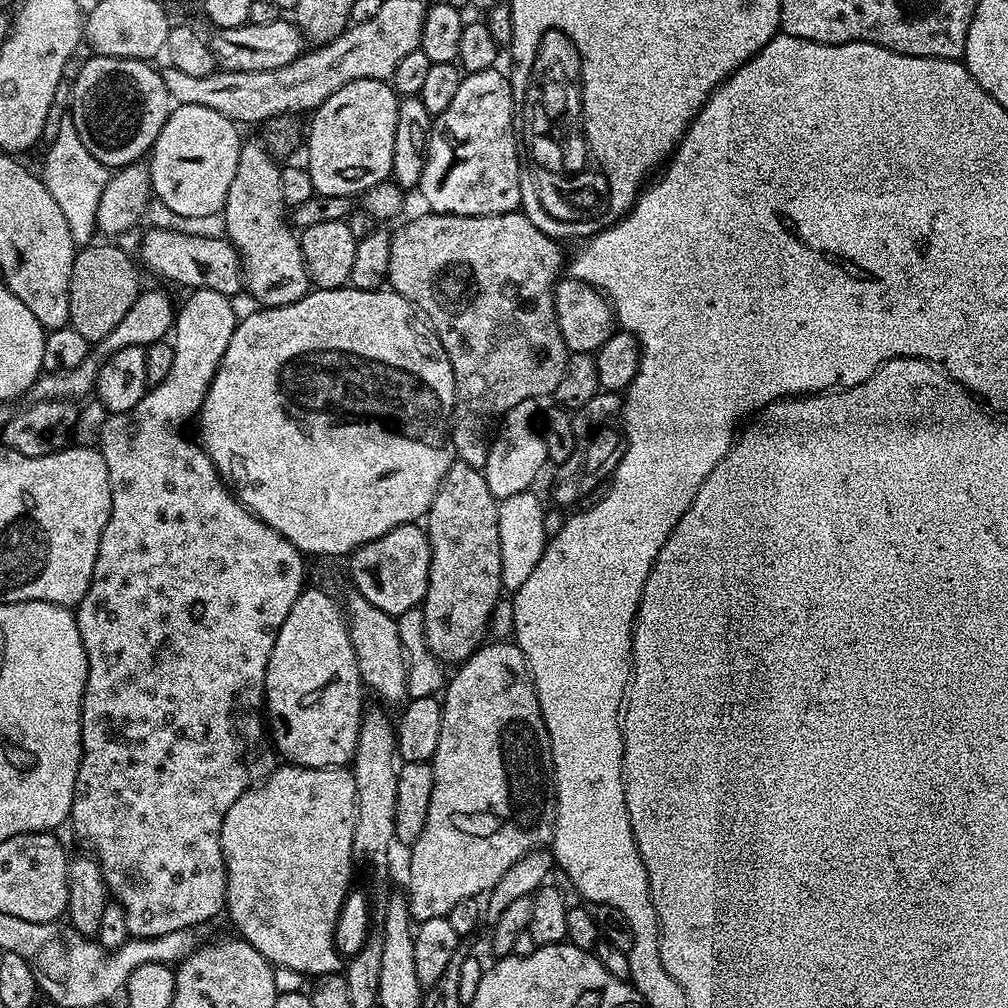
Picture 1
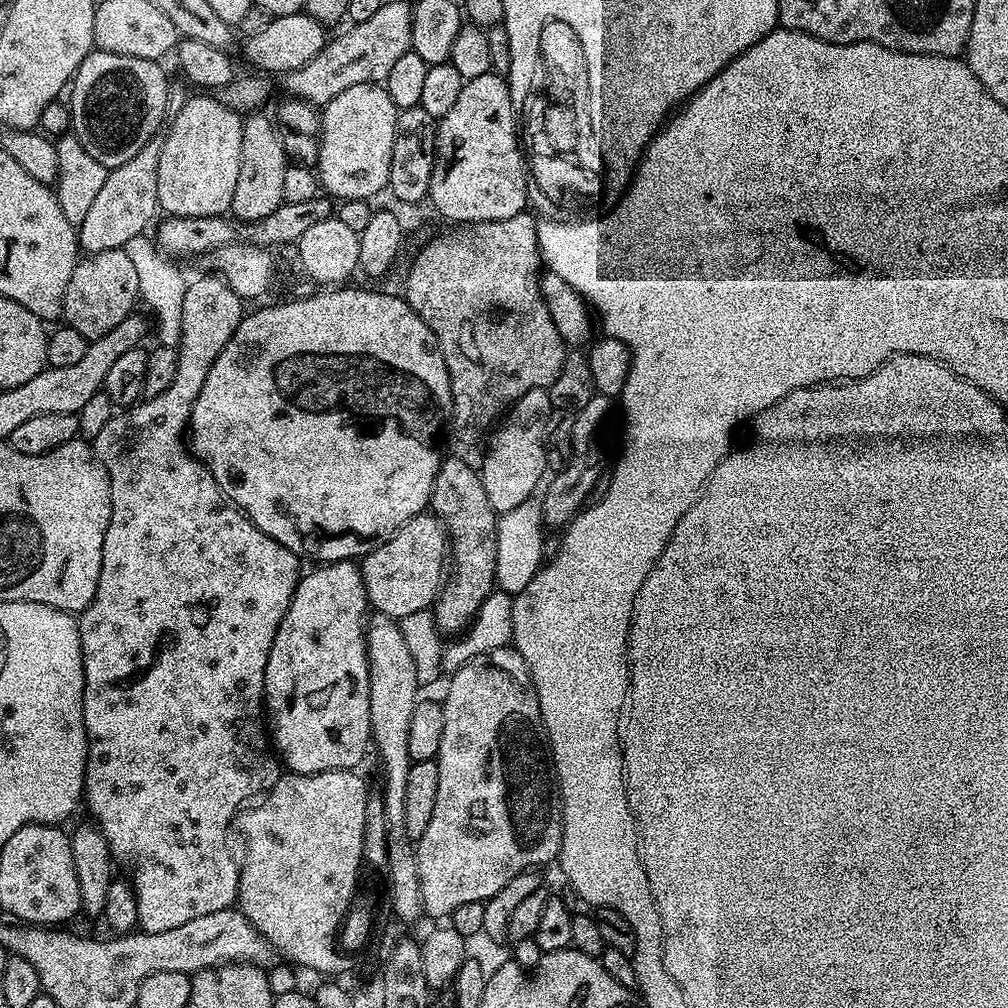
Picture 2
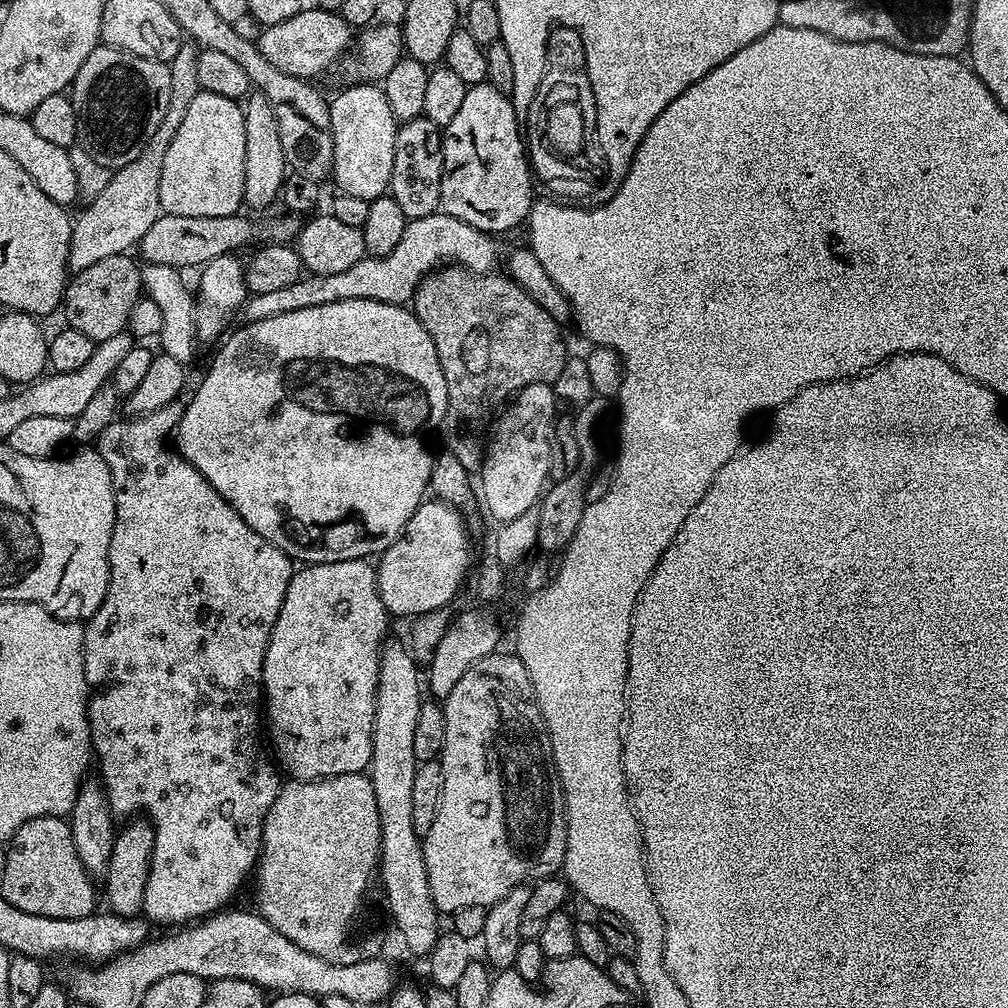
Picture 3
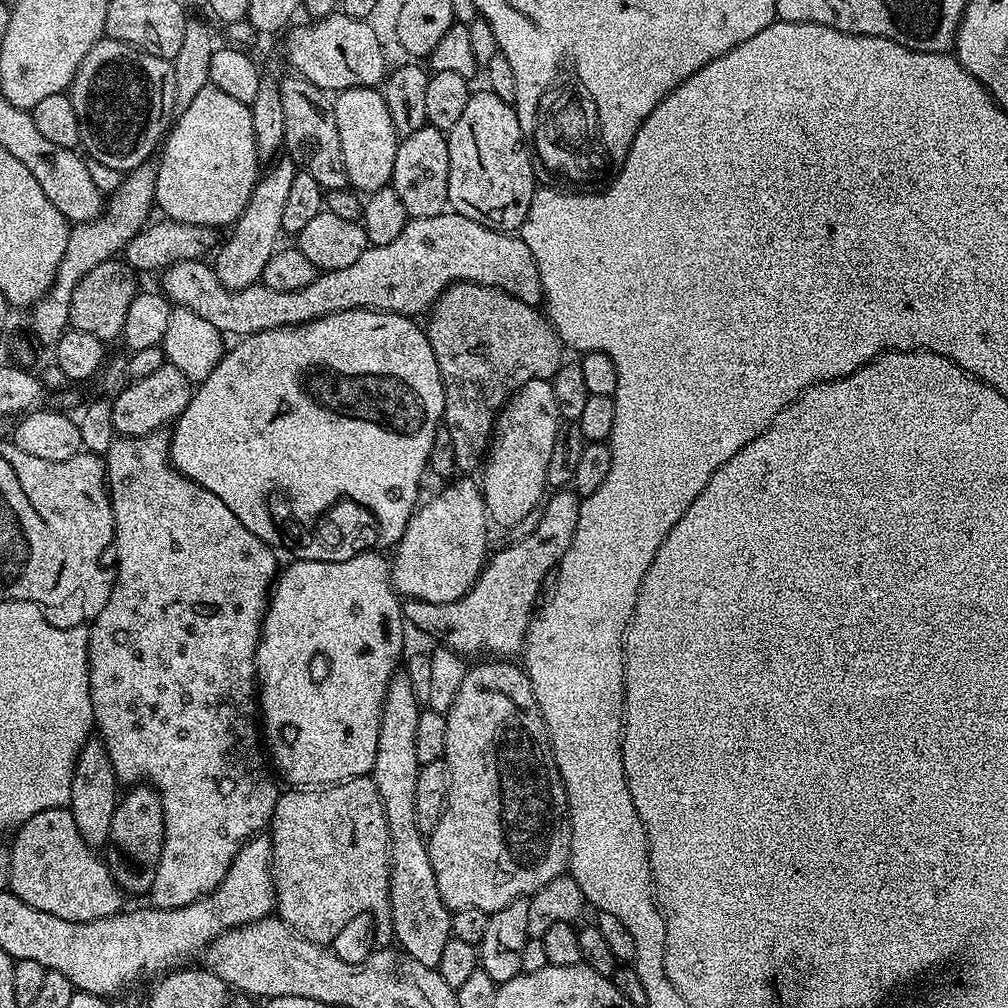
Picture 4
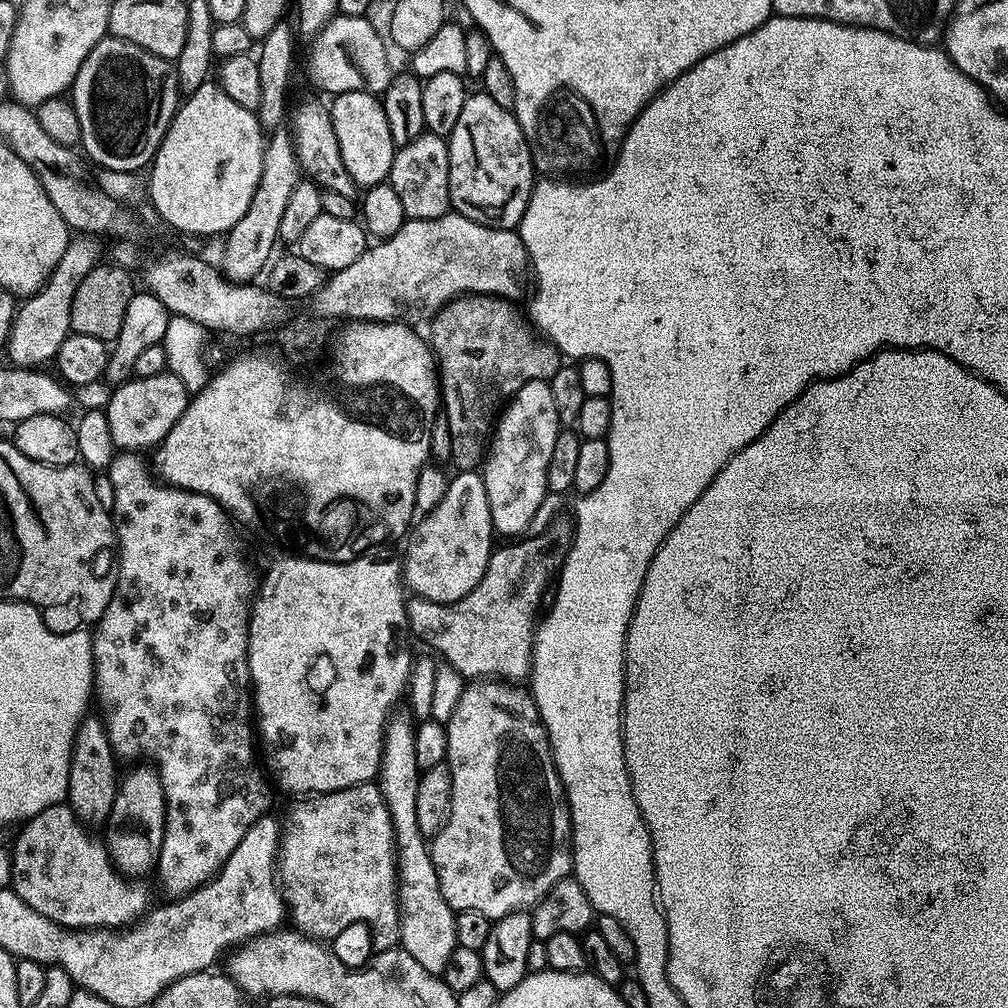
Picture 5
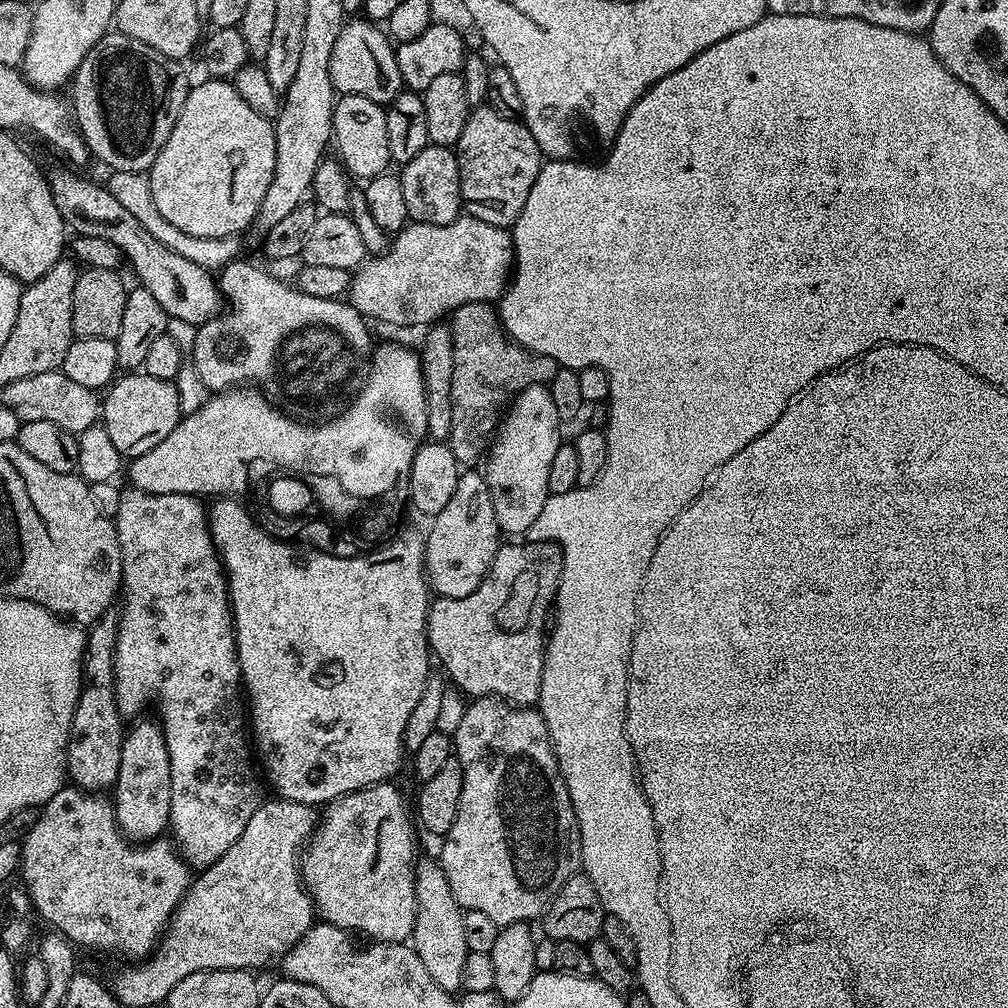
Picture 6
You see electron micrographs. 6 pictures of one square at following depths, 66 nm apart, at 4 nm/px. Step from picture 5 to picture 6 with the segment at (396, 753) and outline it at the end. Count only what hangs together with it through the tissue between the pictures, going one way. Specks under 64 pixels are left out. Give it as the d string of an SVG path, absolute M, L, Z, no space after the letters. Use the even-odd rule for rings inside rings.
M417 859L416 921L410 946L418 954L422 966L426 966L426 974L430 974L430 978L434 978L442 990L453 994L461 991L462 966L469 954L462 927L464 914L465 909L454 898L454 890L450 890L450 882L446 882L446 874L440 869L439 863L435 859Z

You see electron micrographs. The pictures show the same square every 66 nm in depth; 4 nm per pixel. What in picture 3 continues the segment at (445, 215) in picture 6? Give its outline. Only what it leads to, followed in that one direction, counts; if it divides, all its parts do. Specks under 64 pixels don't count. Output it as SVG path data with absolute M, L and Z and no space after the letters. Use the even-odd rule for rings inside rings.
M415 116L413 120L403 121L396 129L394 138L394 170L392 171L392 183L390 194L398 206L402 206L402 214L406 219L417 220L434 214L440 208L440 183L442 182L442 139L441 125L430 122L422 116Z

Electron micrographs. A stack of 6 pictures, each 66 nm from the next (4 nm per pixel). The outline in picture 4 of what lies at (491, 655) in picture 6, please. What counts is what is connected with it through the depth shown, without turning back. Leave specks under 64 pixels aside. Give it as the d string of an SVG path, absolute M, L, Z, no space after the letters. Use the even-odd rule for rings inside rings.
M571 490L553 491L543 505L537 528L520 540L520 548L500 552L496 560L495 556L489 559L475 586L454 602L434 604L405 599L402 604L405 621L464 658L479 652L489 652L492 658L519 657L524 650L528 623L541 599L540 587L548 575L548 579L553 575L560 559L574 542L580 502L581 497Z

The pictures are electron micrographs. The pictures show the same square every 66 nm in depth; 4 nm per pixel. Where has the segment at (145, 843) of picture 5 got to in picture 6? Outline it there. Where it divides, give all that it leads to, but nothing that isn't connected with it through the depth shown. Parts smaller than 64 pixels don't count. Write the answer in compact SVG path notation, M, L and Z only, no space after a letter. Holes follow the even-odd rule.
M140 718L124 733L122 762L114 785L116 824L132 842L147 842L165 835L172 819L172 779L170 754L166 750L164 729L155 719Z

